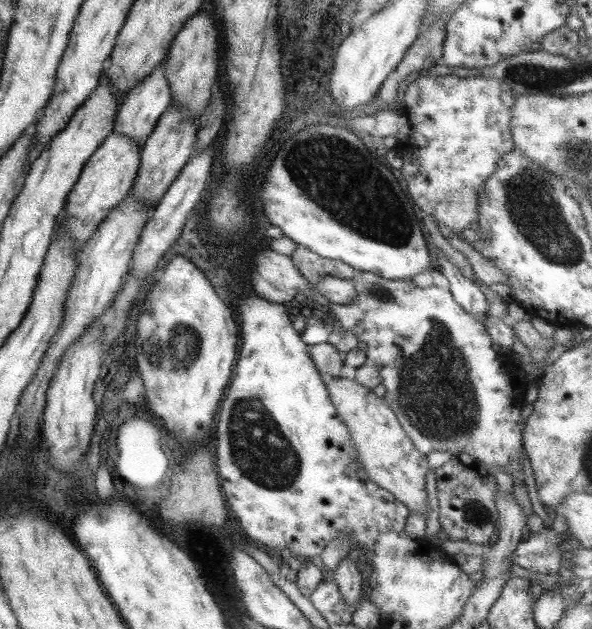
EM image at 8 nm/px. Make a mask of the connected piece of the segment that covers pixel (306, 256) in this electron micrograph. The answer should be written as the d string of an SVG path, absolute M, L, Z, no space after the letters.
M297 246L288 257L300 276L310 284L318 283L326 276L350 280L354 275L354 269L349 265L341 261L324 259L302 246Z

